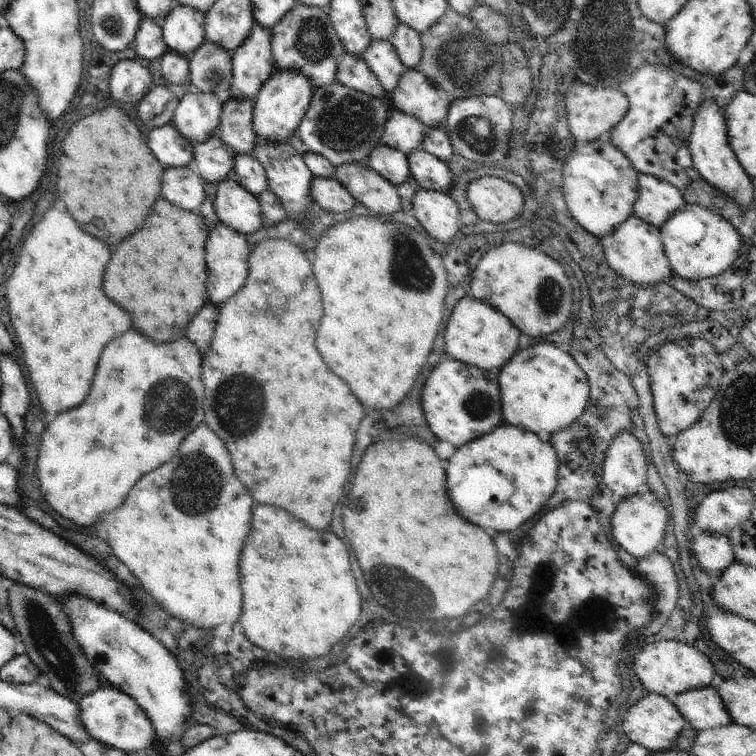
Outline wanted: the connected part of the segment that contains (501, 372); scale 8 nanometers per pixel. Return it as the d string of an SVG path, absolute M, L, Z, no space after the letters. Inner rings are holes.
M548 341L518 349L508 362L494 373L500 385L505 422L540 434L556 434L580 418L588 406L589 380L574 357Z

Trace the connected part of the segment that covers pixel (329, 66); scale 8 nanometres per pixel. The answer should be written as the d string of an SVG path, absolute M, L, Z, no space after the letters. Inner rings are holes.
M297 2L275 24L272 30L272 58L275 70L300 70L314 89L336 81L338 60L344 56L340 37L332 26L328 8L306 6Z

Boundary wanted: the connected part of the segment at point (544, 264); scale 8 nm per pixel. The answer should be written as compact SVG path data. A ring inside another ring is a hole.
M504 242L492 247L472 273L470 295L499 310L522 334L548 336L565 327L572 310L572 286L558 261L522 243Z

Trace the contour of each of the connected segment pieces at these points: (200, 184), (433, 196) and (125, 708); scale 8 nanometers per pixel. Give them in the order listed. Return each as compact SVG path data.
M193 165L165 167L162 196L188 212L197 212L206 196L204 180Z
M418 190L412 196L411 200L412 214L417 218L422 225L422 231L438 242L452 242L454 237L460 231L461 219L460 210L454 199L452 199L448 191L442 190Z
M107 684L96 692L88 694L79 700L80 722L88 730L88 734L112 748L127 753L153 751L156 741L156 730L147 714L124 691Z

